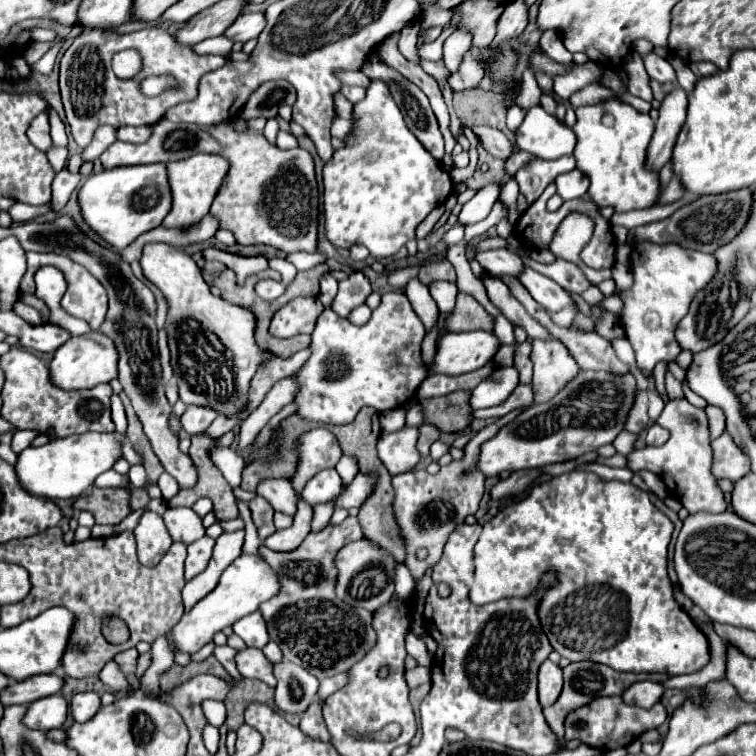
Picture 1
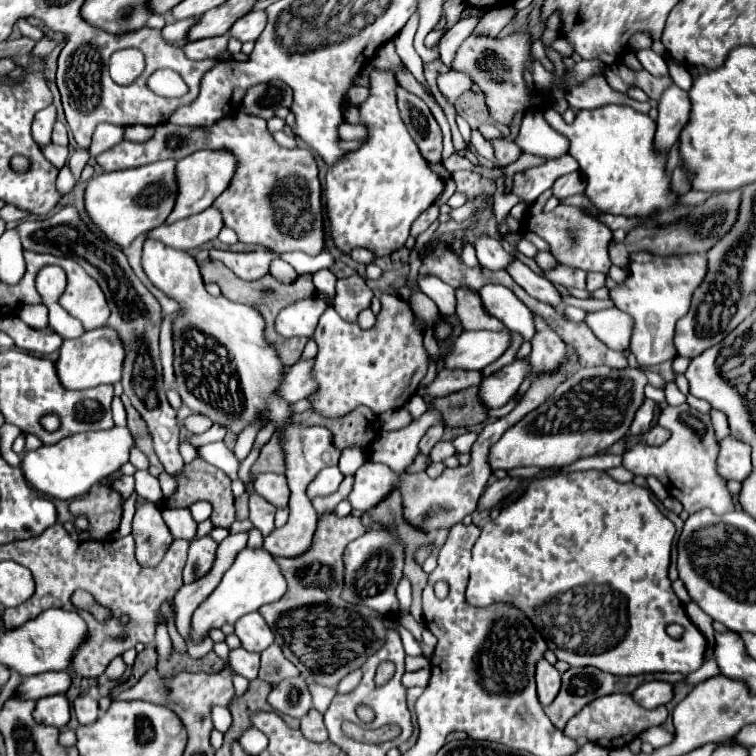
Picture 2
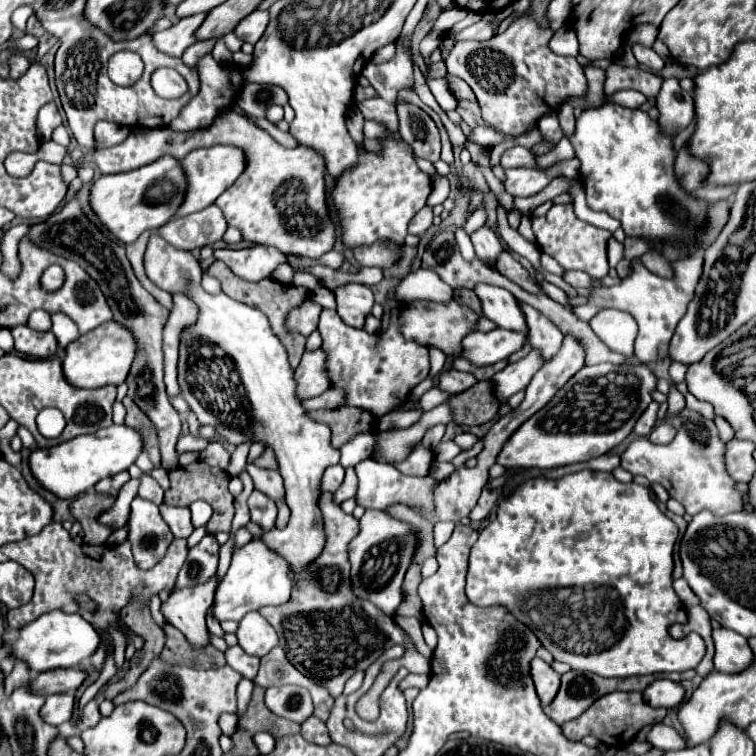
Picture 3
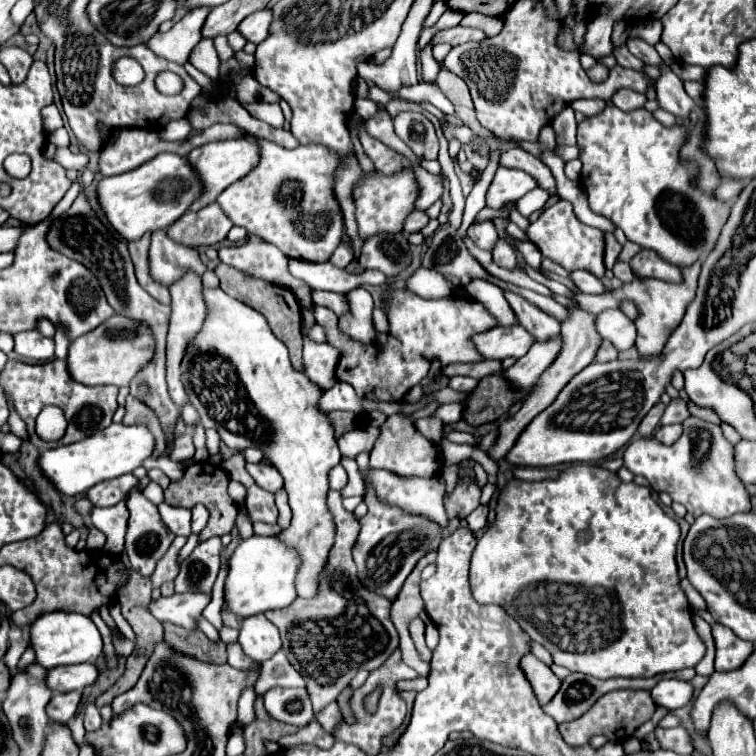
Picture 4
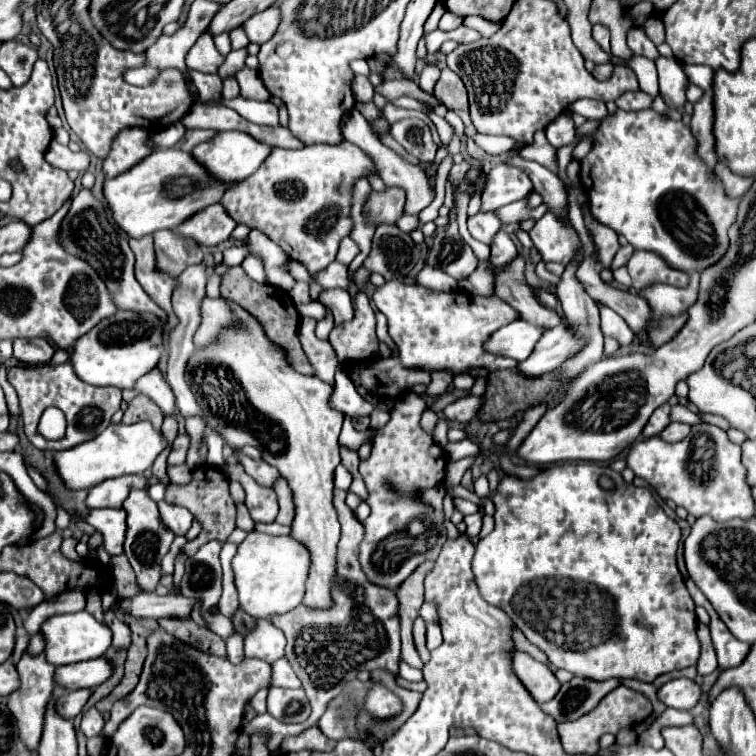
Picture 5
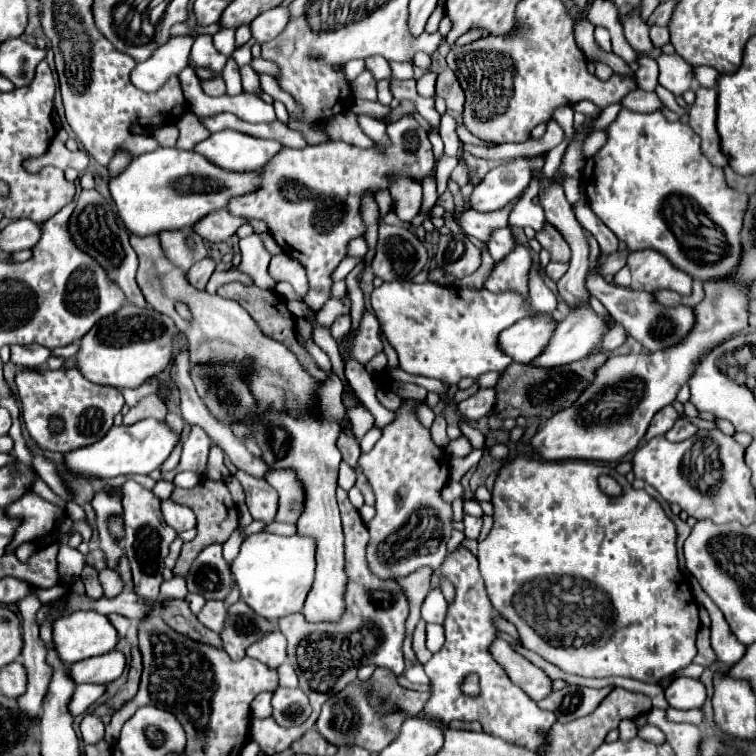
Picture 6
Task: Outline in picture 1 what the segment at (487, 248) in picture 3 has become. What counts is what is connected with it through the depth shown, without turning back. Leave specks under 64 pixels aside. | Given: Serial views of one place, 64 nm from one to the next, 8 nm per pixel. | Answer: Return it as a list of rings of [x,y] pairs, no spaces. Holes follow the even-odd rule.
[[[498,248],[498,250],[486,250],[486,252],[478,252],[476,260],[480,262],[484,272],[490,272],[494,276],[504,276],[510,274],[514,278],[518,278],[524,272],[524,262],[508,252],[506,248]]]

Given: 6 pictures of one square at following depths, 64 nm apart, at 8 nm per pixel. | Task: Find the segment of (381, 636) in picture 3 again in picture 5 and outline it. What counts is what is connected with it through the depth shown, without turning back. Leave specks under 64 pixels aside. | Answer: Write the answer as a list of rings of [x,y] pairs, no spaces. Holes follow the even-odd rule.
[[[334,490],[334,508],[338,512],[338,520],[340,520],[340,526],[342,526],[342,534],[340,534],[340,542],[338,542],[338,556],[336,556],[340,582],[336,582],[336,586],[332,586],[332,602],[334,602],[334,606],[332,608],[310,610],[306,604],[300,604],[294,610],[290,610],[288,614],[276,614],[276,616],[270,618],[272,624],[276,624],[276,628],[280,628],[284,632],[286,640],[288,640],[288,644],[286,644],[286,658],[288,658],[290,666],[294,668],[296,676],[302,680],[302,688],[308,690],[310,706],[312,706],[312,716],[304,724],[280,724],[280,720],[272,718],[270,714],[260,714],[250,724],[244,726],[246,734],[254,734],[256,730],[268,732],[270,734],[270,744],[268,746],[270,746],[272,752],[280,748],[282,738],[292,736],[292,734],[300,734],[302,730],[306,730],[312,724],[316,724],[318,718],[324,714],[328,702],[342,692],[344,682],[354,680],[360,670],[370,670],[372,672],[372,670],[384,668],[384,670],[394,674],[396,660],[400,658],[400,626],[398,626],[396,590],[380,590],[380,586],[372,586],[364,578],[364,572],[360,570],[360,564],[358,564],[358,558],[356,558],[356,550],[358,550],[360,538],[364,536],[364,528],[356,520],[354,512],[346,506],[344,498],[346,498],[344,490]]]

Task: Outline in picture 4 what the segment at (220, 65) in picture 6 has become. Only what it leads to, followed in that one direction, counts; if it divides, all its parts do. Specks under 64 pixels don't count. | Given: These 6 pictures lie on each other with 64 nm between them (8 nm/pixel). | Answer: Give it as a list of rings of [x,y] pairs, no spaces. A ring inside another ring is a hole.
[[[202,38],[202,42],[198,42],[198,46],[190,54],[190,62],[202,74],[206,74],[214,84],[222,84],[222,80],[220,80],[220,60],[218,60],[218,54],[216,54],[212,39]]]

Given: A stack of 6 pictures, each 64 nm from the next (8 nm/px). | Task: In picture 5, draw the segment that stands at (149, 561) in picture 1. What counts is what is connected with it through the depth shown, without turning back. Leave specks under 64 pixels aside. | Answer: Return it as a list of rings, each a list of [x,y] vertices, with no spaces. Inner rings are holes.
[[[132,490],[130,496],[124,502],[124,508],[128,512],[128,530],[126,530],[126,556],[136,572],[136,580],[140,582],[140,586],[144,586],[144,592],[154,592],[158,580],[160,580],[160,560],[164,558],[164,554],[168,552],[174,534],[172,530],[168,530],[158,514],[158,506],[154,500],[148,498],[146,490]]]

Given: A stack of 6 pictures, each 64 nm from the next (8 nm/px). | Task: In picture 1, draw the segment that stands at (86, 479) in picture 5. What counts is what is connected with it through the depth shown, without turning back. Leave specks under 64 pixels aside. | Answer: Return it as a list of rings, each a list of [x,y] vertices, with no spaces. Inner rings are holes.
[[[118,432],[112,434],[76,434],[68,438],[50,440],[44,446],[28,446],[18,454],[18,462],[14,466],[20,486],[28,494],[44,496],[50,500],[58,498],[78,498],[82,496],[96,480],[98,474],[112,468],[112,464],[122,456],[120,452],[122,436]]]

